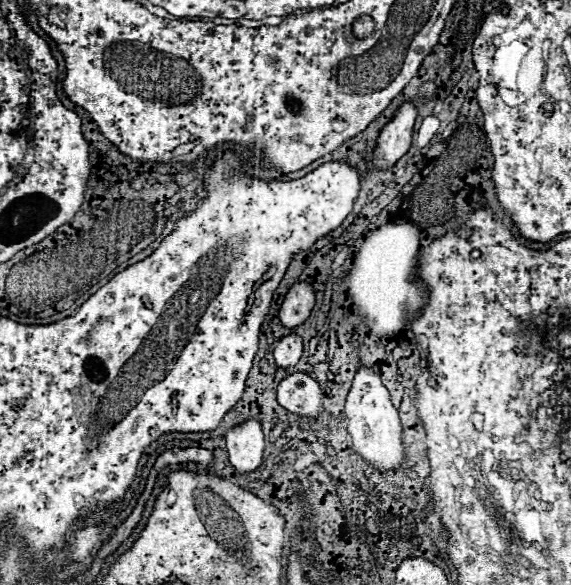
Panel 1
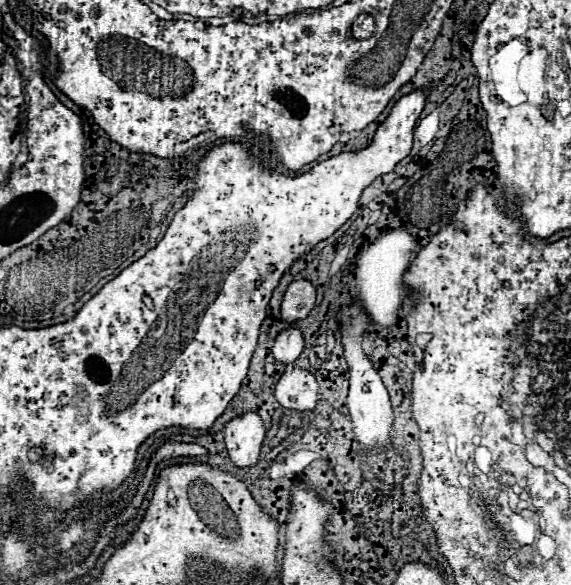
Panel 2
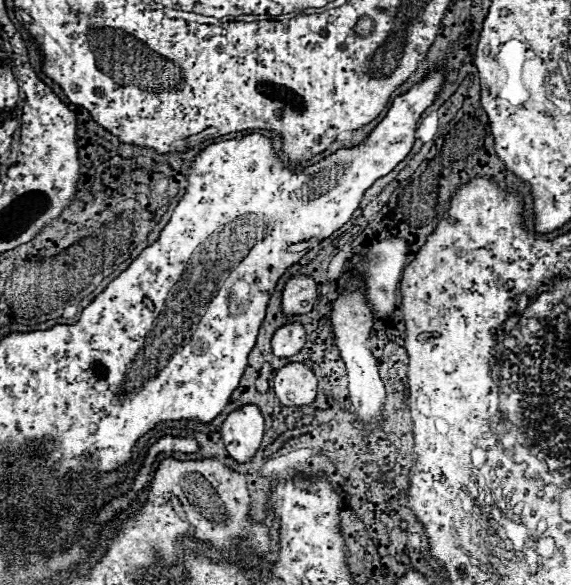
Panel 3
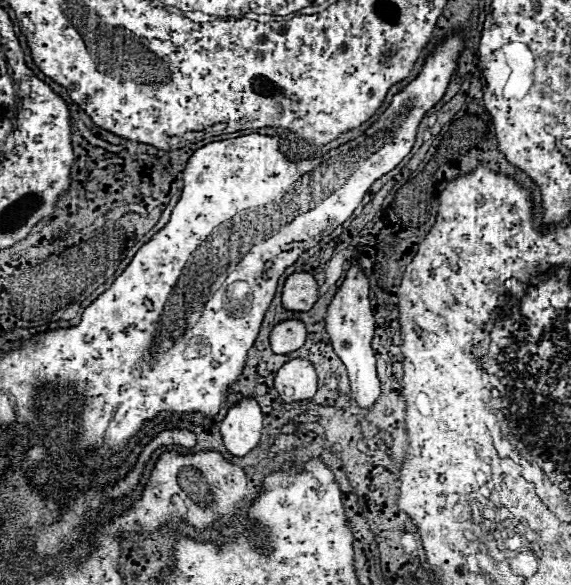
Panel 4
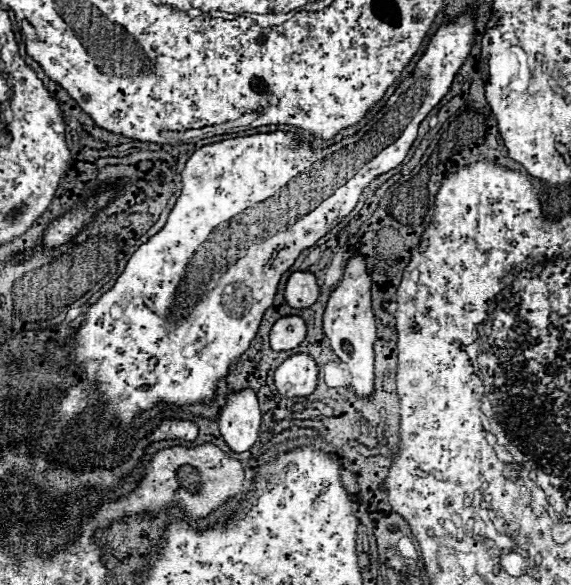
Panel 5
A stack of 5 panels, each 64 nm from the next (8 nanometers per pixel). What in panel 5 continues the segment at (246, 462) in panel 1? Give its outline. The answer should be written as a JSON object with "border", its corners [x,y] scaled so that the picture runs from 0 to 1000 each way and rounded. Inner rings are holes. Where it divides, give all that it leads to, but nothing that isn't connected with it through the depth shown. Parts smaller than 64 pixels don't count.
{"border":[[[438,663],[424,670],[406,670],[382,718],[389,749],[399,766],[417,776],[438,769],[452,752],[455,725],[459,708],[452,697],[448,670]]]}

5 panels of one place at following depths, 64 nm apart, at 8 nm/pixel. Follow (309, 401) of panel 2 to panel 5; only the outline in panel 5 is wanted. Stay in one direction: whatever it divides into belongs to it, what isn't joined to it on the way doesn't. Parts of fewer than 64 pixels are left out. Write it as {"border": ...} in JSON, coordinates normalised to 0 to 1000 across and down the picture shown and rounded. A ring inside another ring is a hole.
{"border":[[[515,605],[497,615],[480,639],[483,663],[501,680],[543,677],[553,667],[553,646],[557,629],[539,605]]]}

